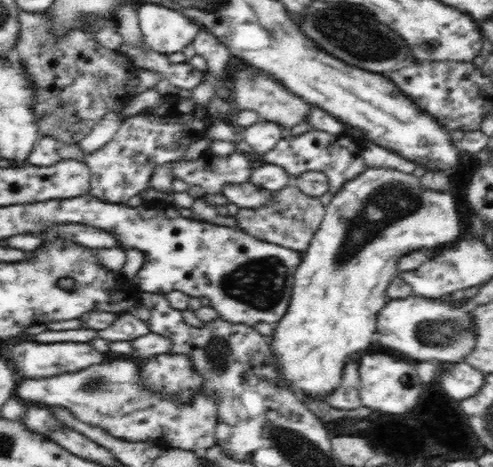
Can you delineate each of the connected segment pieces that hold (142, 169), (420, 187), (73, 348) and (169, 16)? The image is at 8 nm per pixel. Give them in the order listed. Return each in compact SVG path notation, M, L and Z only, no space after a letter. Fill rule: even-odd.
M168 96L160 108L146 108L142 114L126 118L116 136L91 153L84 153L80 145L65 144L52 135L39 137L32 146L27 162L47 167L59 160L76 159L88 166L91 172L90 194L109 203L124 203L149 187L149 178L158 165L180 161L192 142L204 139L212 125L202 103L182 96Z
M365 166L355 177L345 181L335 193L336 196L332 198L330 206L325 206L326 216L324 216L321 224L318 226L319 229L310 241L306 254L302 254L300 265L295 270L290 306L288 306L288 310L283 318L277 322L272 337L269 339L271 348L274 349L276 360L279 363L278 369L282 373L284 382L286 382L291 390L296 390L300 397L302 394L325 396L326 393L332 392L338 384L336 380L341 380L340 368L344 366L346 357L352 356L352 352L358 352L360 355L368 351L370 337L374 332L377 332L379 312L382 311L382 306L388 301L386 288L390 286L392 279L400 272L400 270L396 270L398 258L402 258L404 254L408 254L412 250L420 250L420 248L442 248L444 244L452 244L452 240L456 240L456 236L460 236L460 224L462 222L460 222L454 198L450 194L446 194L446 191L442 192L433 185L425 185L420 180L420 177L415 176L413 173L403 173L402 171L388 167Z
M22 342L12 352L16 368L22 376L52 376L52 372L68 372L68 368L86 368L88 364L100 363L104 356L96 352L90 344L84 342L54 342L54 344L40 344L40 342Z
M137 4L137 21L147 48L170 55L183 50L194 42L200 26L182 13L163 5Z

